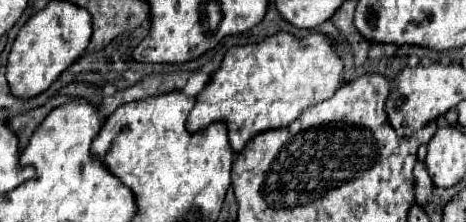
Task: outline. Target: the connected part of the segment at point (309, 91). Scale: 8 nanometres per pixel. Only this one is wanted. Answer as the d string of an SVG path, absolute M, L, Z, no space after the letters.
M279 32L255 44L233 46L209 84L197 94L195 106L187 116L187 128L195 134L195 130L203 130L211 122L223 122L229 128L231 150L239 154L259 132L283 128L307 108L333 96L343 82L341 70L341 58L321 34L309 34L299 40Z

